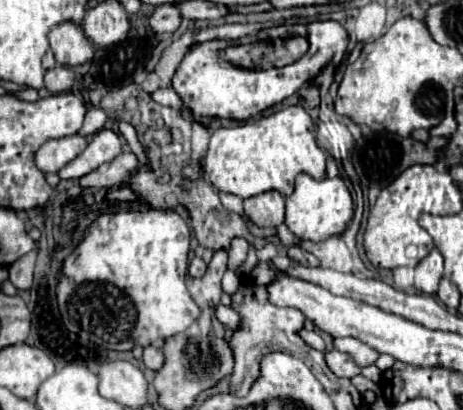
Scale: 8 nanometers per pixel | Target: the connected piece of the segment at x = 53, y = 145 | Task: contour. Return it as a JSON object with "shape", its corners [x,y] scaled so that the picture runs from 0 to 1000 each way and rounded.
{"shape":[[[153,329],[136,339],[110,339],[93,349],[76,373],[76,402],[93,422],[127,422],[149,393],[158,393],[188,359],[188,339]]]}

